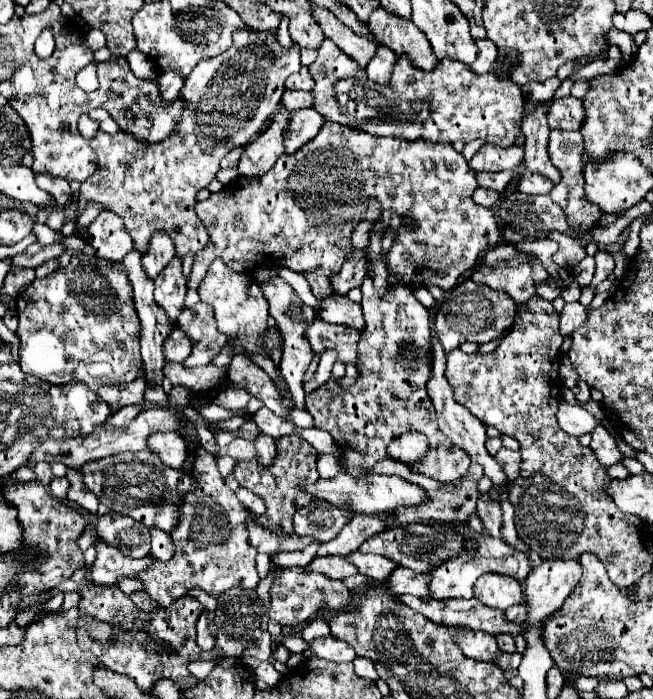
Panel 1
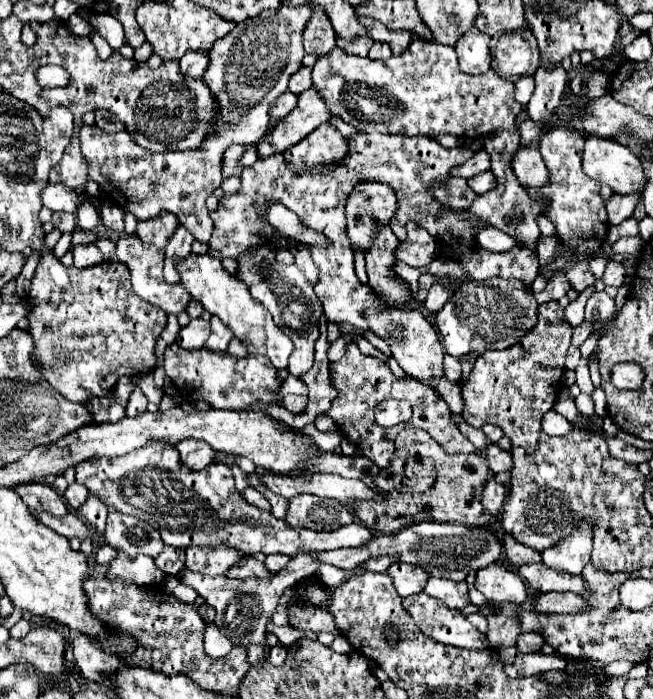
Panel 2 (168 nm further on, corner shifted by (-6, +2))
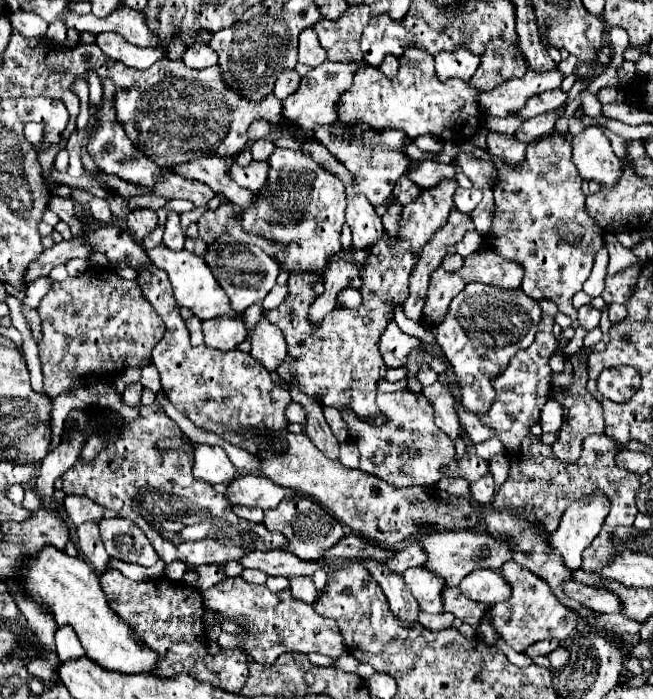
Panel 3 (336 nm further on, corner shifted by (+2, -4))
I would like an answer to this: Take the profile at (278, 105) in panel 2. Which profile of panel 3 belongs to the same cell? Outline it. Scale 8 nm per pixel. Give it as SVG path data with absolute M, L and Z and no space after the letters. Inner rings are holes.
M257 119L257 121L255 121L255 123L251 123L251 127L247 129L247 133L249 133L249 139L251 139L251 141L257 141L257 139L267 137L267 135L269 135L269 131L271 131L271 125L269 125L269 121L265 121L265 119Z

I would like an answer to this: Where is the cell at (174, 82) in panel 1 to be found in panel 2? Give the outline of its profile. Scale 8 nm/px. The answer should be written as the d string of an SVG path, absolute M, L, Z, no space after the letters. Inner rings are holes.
M185 53L179 61L179 73L187 77L201 77L207 69L207 53Z

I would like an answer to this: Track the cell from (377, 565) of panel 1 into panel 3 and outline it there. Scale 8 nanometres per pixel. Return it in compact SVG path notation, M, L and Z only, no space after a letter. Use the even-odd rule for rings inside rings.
M409 569L403 573L413 597L417 599L419 607L425 611L425 613L443 613L443 603L441 603L441 593L443 593L443 587L445 581L435 575L435 571L427 571L427 569Z

